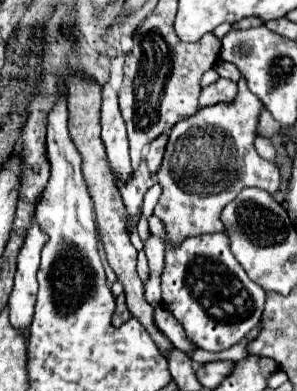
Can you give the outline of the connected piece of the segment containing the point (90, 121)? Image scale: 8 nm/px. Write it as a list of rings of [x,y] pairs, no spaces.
[[[78,76],[68,82],[68,130],[70,130],[72,142],[76,144],[80,156],[82,156],[82,174],[84,174],[88,192],[90,192],[92,202],[94,202],[96,224],[98,224],[98,230],[100,230],[100,236],[102,236],[102,242],[104,242],[108,264],[116,272],[118,280],[124,286],[124,296],[126,296],[128,310],[150,332],[150,338],[154,340],[154,344],[158,344],[158,350],[162,350],[164,356],[166,356],[166,348],[174,348],[174,344],[154,324],[154,308],[144,298],[144,284],[142,284],[142,280],[138,278],[138,272],[136,272],[136,248],[132,246],[130,236],[126,232],[128,214],[126,214],[122,196],[116,188],[114,176],[110,172],[104,144],[100,140],[100,88],[94,82],[82,80]]]

